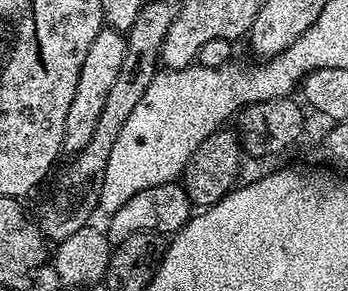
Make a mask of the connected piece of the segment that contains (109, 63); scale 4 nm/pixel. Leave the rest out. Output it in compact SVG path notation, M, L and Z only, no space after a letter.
M101 28L98 36L94 36L94 44L86 48L86 60L82 60L82 72L78 76L78 88L74 88L74 100L70 100L70 109L66 112L66 132L64 133L63 153L68 156L81 154L90 144L94 136L94 128L98 125L98 119L102 117L102 108L110 93L110 87L114 85L114 79L122 68L122 60L126 57L126 37L121 31Z

